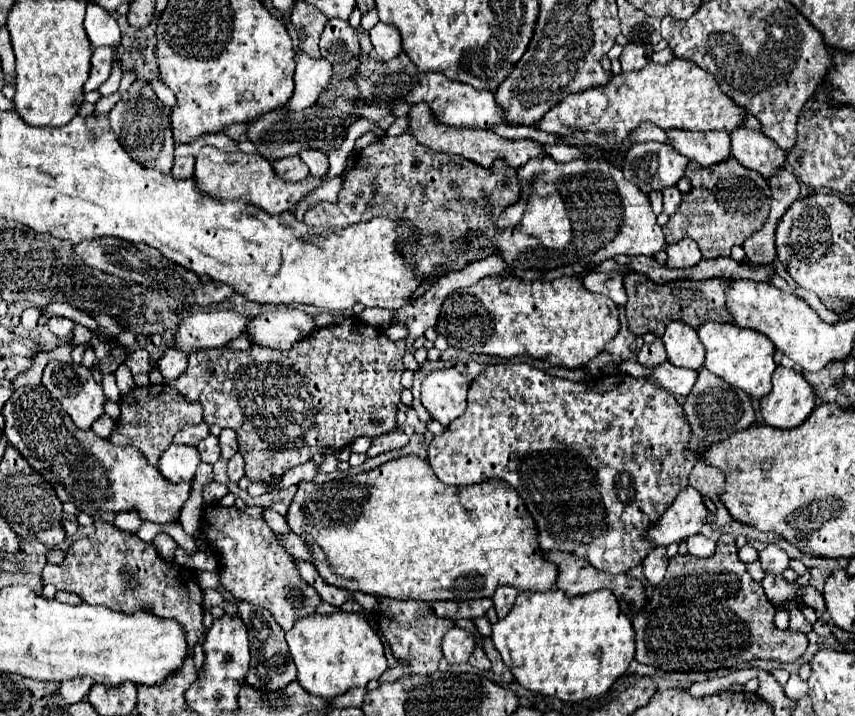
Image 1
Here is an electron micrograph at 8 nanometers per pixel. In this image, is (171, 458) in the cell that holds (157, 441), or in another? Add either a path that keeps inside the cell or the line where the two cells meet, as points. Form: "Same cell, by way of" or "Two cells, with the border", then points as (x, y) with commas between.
Two cells, with the border (156, 466), (157, 462), (160, 460), (161, 454), (173, 443)

